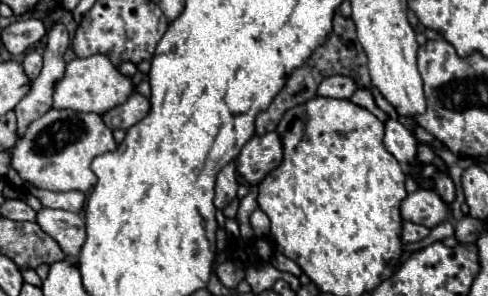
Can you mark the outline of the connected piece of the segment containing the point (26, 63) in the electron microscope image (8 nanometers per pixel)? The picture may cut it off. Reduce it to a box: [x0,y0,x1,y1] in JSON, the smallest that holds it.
[23,52,43,82]

